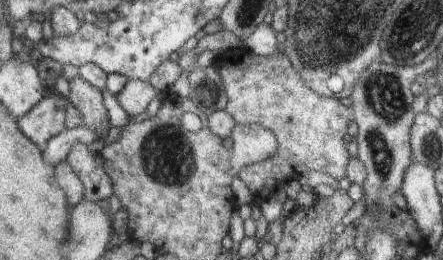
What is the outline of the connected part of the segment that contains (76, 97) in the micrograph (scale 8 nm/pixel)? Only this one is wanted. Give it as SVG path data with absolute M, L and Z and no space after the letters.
M76 77L69 83L69 99L82 115L86 128L106 128L109 124L108 111L104 104L102 91L92 86L82 77Z

